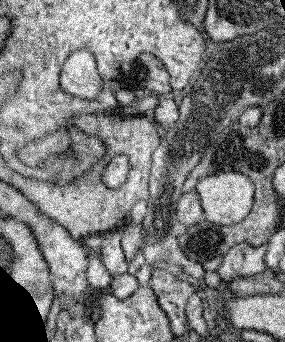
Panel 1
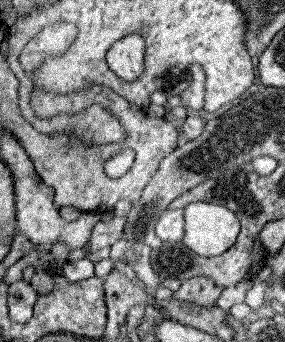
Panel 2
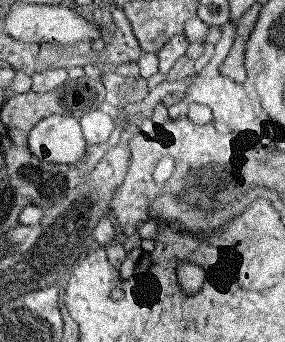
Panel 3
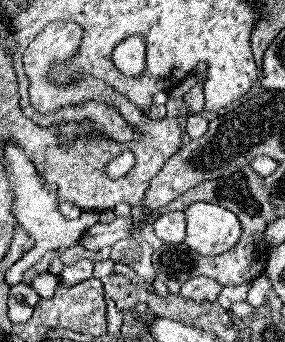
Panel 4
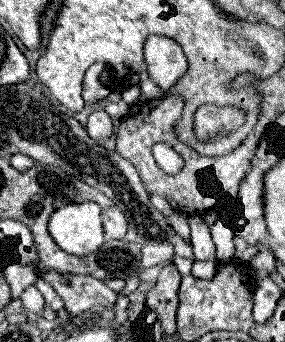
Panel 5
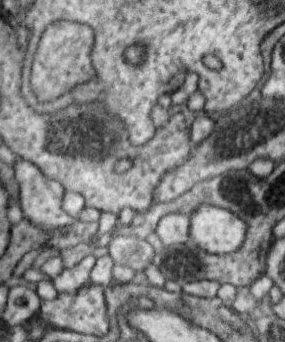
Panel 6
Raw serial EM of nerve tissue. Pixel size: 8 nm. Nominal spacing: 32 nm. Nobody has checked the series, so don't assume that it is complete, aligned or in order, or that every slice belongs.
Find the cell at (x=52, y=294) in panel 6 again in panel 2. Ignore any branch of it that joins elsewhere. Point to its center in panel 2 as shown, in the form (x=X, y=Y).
(x=43, y=283)

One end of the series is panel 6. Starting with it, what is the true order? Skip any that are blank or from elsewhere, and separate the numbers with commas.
6, 3, 4, 2, 1, 5

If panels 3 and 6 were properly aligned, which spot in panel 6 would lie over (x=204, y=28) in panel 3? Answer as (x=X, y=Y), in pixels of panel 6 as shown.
(x=37, y=286)

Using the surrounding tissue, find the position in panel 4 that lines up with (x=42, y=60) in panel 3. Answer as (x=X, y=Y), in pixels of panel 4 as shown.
(x=201, y=309)

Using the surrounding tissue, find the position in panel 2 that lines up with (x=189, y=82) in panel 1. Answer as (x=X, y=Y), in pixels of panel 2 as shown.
(x=220, y=108)

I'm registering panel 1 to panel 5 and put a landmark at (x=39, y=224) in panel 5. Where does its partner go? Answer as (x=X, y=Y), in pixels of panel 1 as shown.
(x=258, y=179)

